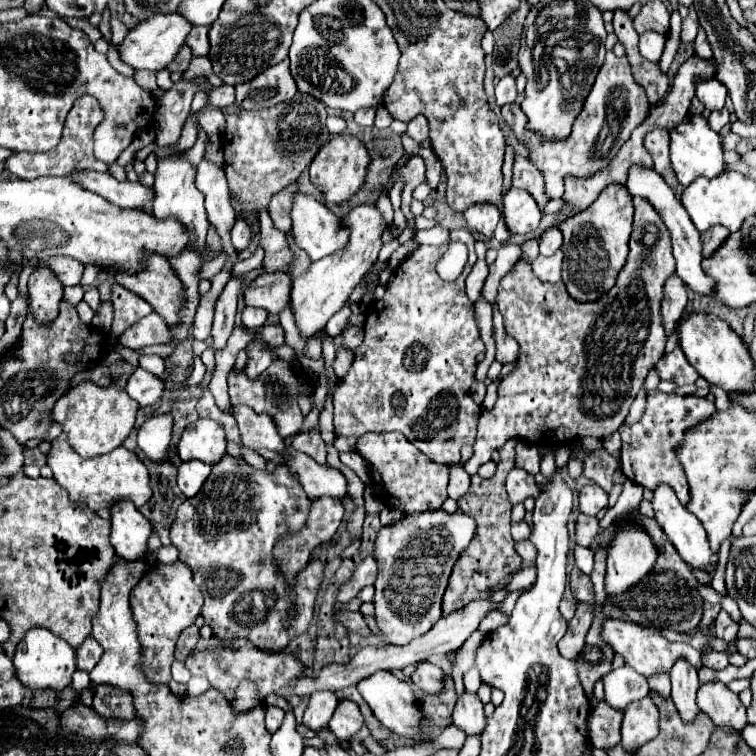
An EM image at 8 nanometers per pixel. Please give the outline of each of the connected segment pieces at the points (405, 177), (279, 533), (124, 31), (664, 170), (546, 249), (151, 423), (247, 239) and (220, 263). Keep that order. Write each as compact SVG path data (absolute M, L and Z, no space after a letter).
M414 154L406 166L402 166L400 170L394 172L396 174L396 180L402 180L404 182L404 188L402 188L402 212L406 214L406 218L410 218L410 202L412 202L412 190L416 188L418 182L424 180L424 160Z
M224 454L224 458L212 466L212 472L206 478L202 490L194 498L188 498L180 504L176 520L170 528L170 538L180 552L180 560L194 572L194 582L204 594L202 616L220 640L232 640L234 636L246 638L262 650L276 652L286 648L290 640L308 630L314 618L316 596L324 580L324 564L318 556L312 556L306 568L296 574L294 584L288 586L284 574L274 562L274 546L278 544L278 540L290 534L298 534L306 526L310 504L312 500L304 496L304 488L298 476L290 472L288 464L278 464L274 472L268 472L258 470L246 460L234 458L230 454Z
M112 18L110 24L112 24L112 44L122 44L130 30L120 20L116 20L116 18Z
M652 130L652 132L648 132L646 138L644 138L644 146L646 146L646 150L652 154L656 172L666 180L666 184L668 184L670 188L676 188L680 182L676 180L676 174L674 174L674 170L672 170L672 166L670 166L668 142L670 142L668 130Z
M550 226L540 238L540 254L552 256L552 254L556 254L556 250L560 250L560 246L562 246L562 232L558 228Z
M158 414L148 418L138 430L138 448L156 464L162 464L172 436L172 414Z
M242 218L236 220L234 228L232 228L232 244L236 250L244 250L250 246L250 242L254 240L254 234L250 232L250 224Z
M222 250L220 252L220 256L218 258L214 258L214 260L210 260L210 262L206 262L204 266L202 266L202 270L200 270L200 276L202 278L214 278L222 268L224 268L224 264L228 262L228 254Z

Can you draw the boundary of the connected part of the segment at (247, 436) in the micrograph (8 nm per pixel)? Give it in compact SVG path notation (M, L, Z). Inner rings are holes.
M232 406L232 412L238 422L244 446L255 451L260 448L277 452L284 450L284 440L276 432L276 426L270 416L256 414L252 408L244 406Z

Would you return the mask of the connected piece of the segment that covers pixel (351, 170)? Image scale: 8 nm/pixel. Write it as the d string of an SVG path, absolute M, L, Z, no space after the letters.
M338 136L334 140L328 140L314 156L314 160L310 164L310 182L318 188L320 198L326 204L344 202L364 184L368 162L370 162L368 150L366 150L366 146L362 146L362 142L358 138L348 136L348 140L346 140L346 136Z

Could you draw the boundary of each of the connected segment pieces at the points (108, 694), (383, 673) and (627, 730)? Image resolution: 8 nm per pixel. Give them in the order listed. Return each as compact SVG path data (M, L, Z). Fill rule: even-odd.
M108 684L96 686L96 696L92 708L104 718L122 718L128 720L134 716L134 704L130 692L112 688Z
M380 670L380 672L374 672L372 676L360 680L358 692L368 702L374 716L382 722L384 728L388 728L390 732L404 736L404 738L418 738L416 734L422 724L422 714L420 714L420 708L416 708L416 694L408 686L408 682L396 678L396 674L392 674L388 670Z
M650 696L628 704L622 720L622 748L634 754L658 736L658 708Z

